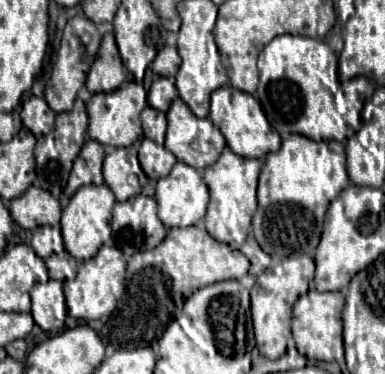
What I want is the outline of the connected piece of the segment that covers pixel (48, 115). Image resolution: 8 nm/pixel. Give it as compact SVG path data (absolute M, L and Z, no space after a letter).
M29 97L23 103L21 120L23 126L33 135L47 135L53 131L55 125L55 111L47 105L43 97Z

